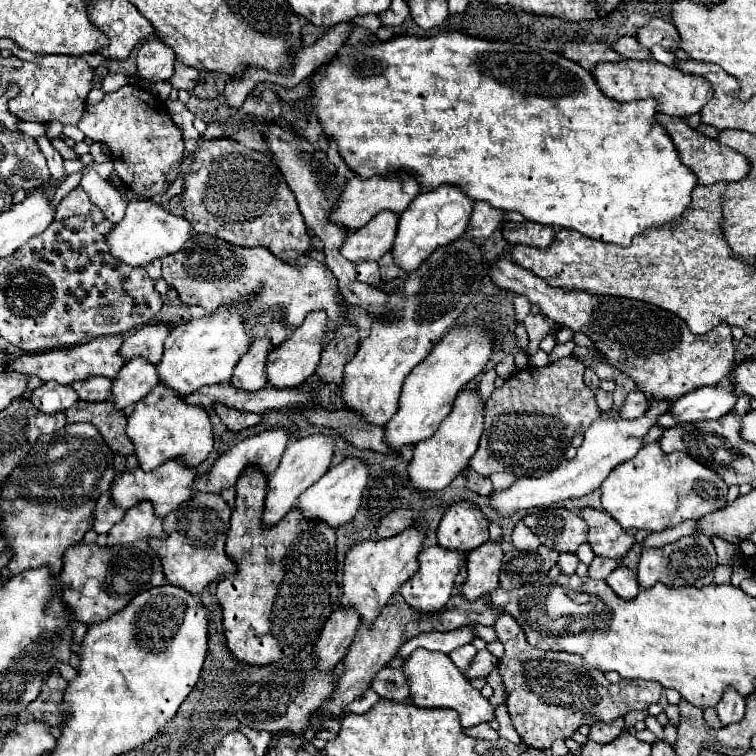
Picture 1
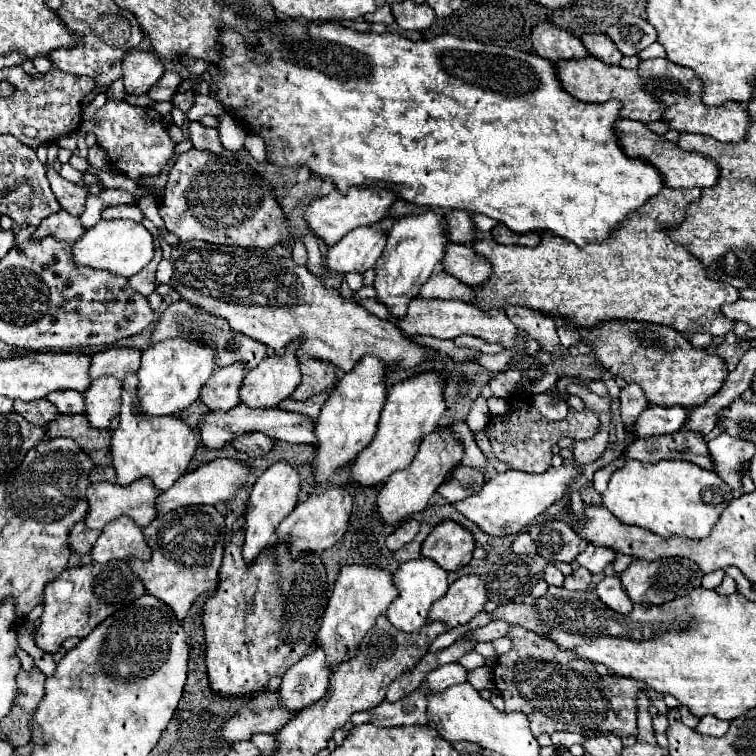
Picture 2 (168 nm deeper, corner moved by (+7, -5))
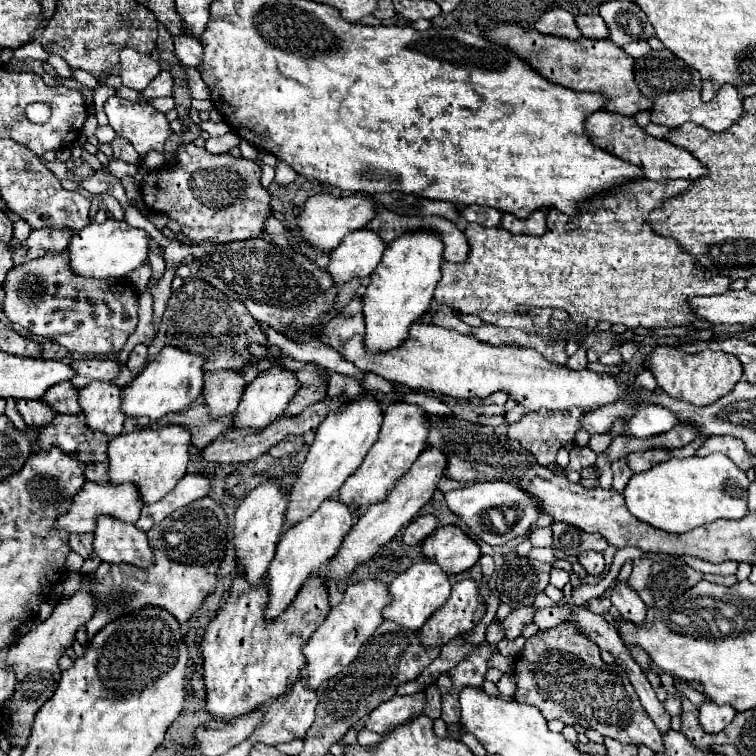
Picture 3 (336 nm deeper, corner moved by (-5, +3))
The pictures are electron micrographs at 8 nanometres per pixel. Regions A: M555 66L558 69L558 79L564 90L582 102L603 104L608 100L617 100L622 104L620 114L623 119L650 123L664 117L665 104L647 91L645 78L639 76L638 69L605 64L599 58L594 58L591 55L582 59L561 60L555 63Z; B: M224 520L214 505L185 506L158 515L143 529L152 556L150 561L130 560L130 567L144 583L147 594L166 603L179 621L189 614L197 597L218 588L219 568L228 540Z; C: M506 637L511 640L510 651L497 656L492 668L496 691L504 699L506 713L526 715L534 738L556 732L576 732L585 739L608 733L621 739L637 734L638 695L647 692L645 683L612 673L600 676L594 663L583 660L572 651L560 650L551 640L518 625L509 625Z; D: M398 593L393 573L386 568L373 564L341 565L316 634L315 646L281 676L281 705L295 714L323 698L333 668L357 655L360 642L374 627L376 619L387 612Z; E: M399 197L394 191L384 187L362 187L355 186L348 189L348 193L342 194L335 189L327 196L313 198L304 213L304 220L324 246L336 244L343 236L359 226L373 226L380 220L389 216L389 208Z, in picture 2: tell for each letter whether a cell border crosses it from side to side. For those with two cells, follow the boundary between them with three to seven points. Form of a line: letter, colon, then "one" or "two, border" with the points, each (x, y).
A: one
B: one
C: one
D: two, border (315, 646), (319, 646), (325, 652), (326, 659), (332, 668)
E: one

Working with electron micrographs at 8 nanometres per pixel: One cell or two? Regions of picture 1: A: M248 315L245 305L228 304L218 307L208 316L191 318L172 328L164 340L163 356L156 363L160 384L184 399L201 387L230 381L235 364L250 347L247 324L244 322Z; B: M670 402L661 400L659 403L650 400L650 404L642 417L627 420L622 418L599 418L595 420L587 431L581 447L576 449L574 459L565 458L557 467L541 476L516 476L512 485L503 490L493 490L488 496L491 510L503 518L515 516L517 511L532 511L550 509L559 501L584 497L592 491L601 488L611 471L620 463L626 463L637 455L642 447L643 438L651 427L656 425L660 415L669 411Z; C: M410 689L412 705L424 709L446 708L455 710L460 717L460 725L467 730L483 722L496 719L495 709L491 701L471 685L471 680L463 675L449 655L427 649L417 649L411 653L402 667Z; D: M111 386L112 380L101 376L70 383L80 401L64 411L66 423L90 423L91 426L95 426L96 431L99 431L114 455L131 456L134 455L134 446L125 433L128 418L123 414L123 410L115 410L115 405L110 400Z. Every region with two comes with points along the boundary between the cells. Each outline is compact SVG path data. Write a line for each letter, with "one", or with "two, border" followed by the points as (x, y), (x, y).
A: one
B: one
C: one
D: two, border (80, 400), (91, 402), (109, 400)

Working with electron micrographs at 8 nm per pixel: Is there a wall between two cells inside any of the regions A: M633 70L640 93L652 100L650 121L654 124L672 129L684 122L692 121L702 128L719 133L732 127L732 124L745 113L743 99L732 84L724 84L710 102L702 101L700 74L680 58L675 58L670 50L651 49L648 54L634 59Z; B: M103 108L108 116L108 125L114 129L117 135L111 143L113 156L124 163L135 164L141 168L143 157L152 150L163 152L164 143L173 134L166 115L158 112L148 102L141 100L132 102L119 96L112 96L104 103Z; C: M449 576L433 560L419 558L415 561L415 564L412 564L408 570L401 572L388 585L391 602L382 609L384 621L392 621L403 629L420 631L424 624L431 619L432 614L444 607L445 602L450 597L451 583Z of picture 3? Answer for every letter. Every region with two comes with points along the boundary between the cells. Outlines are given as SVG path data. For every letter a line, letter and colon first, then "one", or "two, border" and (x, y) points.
A: one
B: two, border (117, 136), (122, 135), (142, 157)
C: one

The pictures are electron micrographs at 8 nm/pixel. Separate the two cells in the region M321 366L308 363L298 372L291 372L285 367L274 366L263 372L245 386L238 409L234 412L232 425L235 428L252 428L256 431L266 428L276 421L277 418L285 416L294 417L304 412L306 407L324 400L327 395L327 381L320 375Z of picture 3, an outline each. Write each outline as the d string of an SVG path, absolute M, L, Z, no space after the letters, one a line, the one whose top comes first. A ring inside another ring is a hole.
M308 363L295 373L299 390L290 400L284 415L294 417L304 412L306 407L324 400L327 395L327 381L320 375L321 366Z
M272 367L245 386L238 409L233 415L232 425L235 428L250 427L256 429L256 431L261 431L261 429L276 421L277 418L285 416L284 411L286 411L286 407L298 390L299 384L295 372L285 369L285 367Z

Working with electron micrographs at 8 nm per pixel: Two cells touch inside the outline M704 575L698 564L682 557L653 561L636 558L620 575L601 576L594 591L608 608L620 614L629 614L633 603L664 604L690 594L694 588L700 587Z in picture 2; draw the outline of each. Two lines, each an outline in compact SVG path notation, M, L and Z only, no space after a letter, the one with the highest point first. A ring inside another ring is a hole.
M682 557L659 558L646 561L640 558L633 559L630 566L619 575L621 584L632 603L664 604L676 598L686 596L700 587L705 574L698 564Z
M619 575L600 577L595 587L595 594L615 612L629 614L632 611L633 603L629 600L624 590Z

